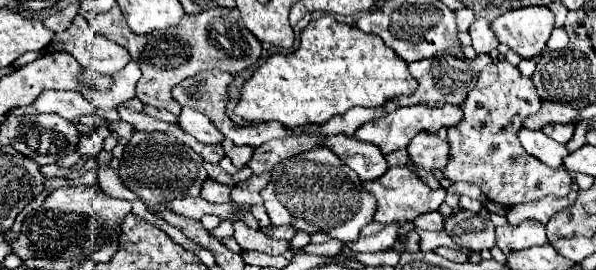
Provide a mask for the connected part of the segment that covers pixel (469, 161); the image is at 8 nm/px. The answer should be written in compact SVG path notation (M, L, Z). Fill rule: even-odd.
M506 60L488 64L476 86L470 90L468 98L462 104L464 122L448 128L448 164L442 170L444 176L452 182L470 182L476 184L492 202L498 202L506 208L526 202L536 202L546 196L568 196L572 190L572 176L568 170L552 170L544 166L538 158L532 158L520 144L518 132L524 128L524 118L536 114L542 106L530 78L522 76L518 68L510 66Z

